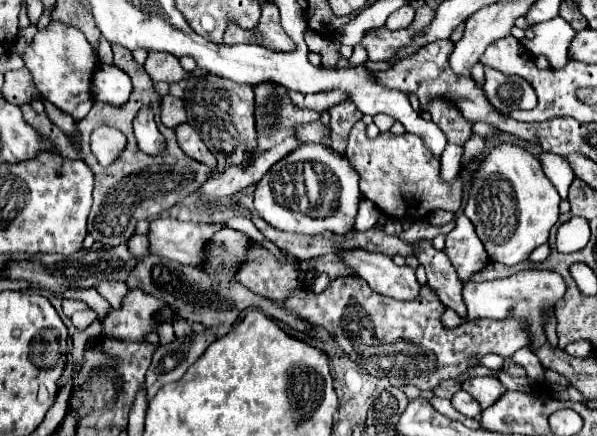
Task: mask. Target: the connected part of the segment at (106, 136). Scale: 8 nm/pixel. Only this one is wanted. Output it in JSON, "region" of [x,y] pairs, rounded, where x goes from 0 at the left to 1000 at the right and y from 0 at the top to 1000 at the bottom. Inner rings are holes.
{"region":[[[188,289],[164,294],[161,307],[154,307],[154,349],[161,353],[171,381],[184,381],[188,372],[194,372],[194,362],[208,349],[208,339],[211,312]]]}

